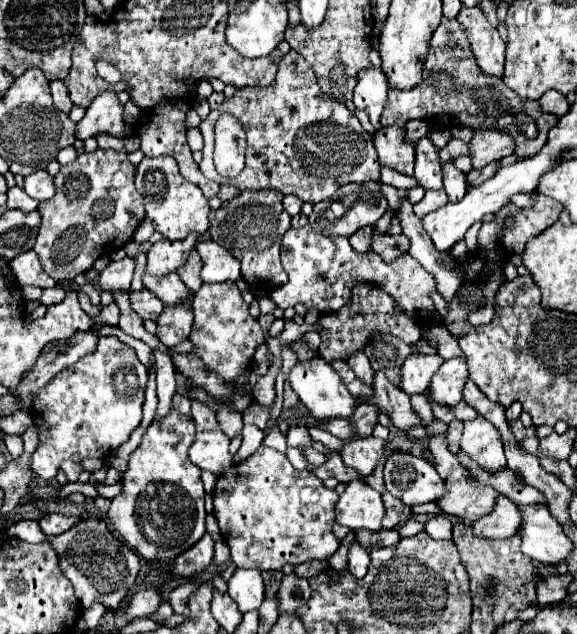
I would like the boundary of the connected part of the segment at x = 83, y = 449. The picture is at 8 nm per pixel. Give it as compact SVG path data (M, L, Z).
M100 337L96 353L80 359L72 369L60 371L36 395L30 413L40 437L40 445L32 455L34 473L50 481L56 477L64 459L76 463L86 457L102 459L128 441L130 433L142 421L146 379L146 367L138 361L132 347L118 343L112 349L112 337Z

